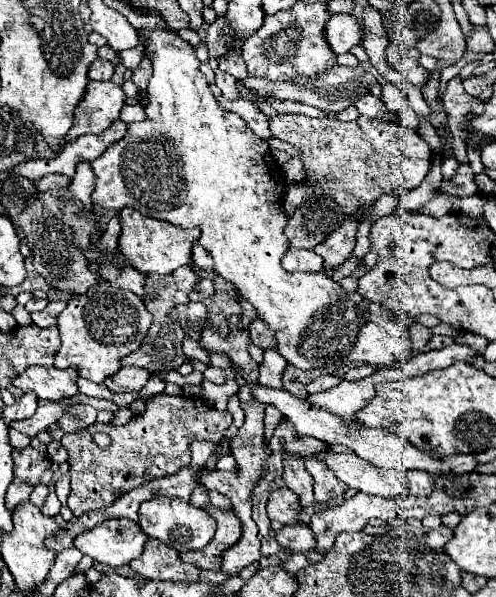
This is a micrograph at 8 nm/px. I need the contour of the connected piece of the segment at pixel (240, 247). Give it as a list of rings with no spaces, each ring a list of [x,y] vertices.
[[[142,27],[138,35],[144,43],[144,55],[152,61],[148,105],[144,107],[146,119],[128,123],[126,137],[92,161],[96,175],[92,201],[112,211],[132,207],[146,217],[162,219],[184,229],[200,227],[202,235],[198,243],[212,255],[216,273],[232,281],[240,295],[254,305],[258,315],[274,331],[280,355],[296,369],[316,369],[344,361],[344,369],[338,371],[338,375],[342,375],[348,367],[354,367],[354,363],[388,367],[406,361],[406,357],[412,355],[412,345],[404,321],[398,321],[382,305],[370,303],[358,293],[344,291],[322,273],[288,273],[282,269],[280,259],[290,247],[284,235],[288,219],[280,211],[286,183],[282,169],[274,165],[268,145],[248,129],[240,115],[218,105],[208,79],[200,71],[194,47],[188,41],[170,27]]]

